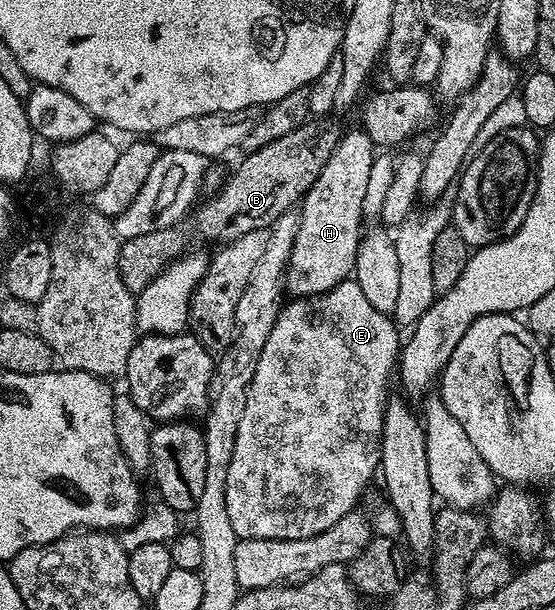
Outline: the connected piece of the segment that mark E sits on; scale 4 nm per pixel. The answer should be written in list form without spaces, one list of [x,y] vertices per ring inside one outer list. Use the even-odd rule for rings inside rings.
[[[347,280],[347,281],[344,281],[344,282],[341,282],[341,283],[340,283],[340,284],[336,284],[336,288],[332,288],[332,289],[331,289],[331,290],[329,290],[329,291],[328,291],[328,292],[324,292],[324,293],[323,293],[323,294],[317,294],[317,295],[316,295],[316,296],[308,296],[308,297],[307,297],[307,298],[294,298],[294,299],[293,299],[293,300],[290,300],[290,301],[287,301],[287,302],[286,302],[286,303],[285,303],[285,305],[283,305],[283,306],[282,306],[282,308],[281,308],[281,314],[280,314],[280,315],[279,315],[279,317],[278,317],[278,319],[277,319],[277,320],[276,320],[276,322],[275,322],[275,327],[274,327],[274,328],[272,328],[272,332],[270,332],[270,333],[269,333],[269,335],[268,335],[268,340],[266,340],[266,341],[265,341],[265,345],[264,345],[264,350],[263,350],[263,352],[262,352],[262,353],[261,353],[261,355],[260,355],[260,362],[259,362],[259,364],[258,364],[258,365],[257,365],[257,367],[256,367],[256,374],[255,374],[255,375],[254,375],[254,376],[253,376],[253,378],[252,378],[252,382],[251,382],[251,384],[250,384],[250,387],[249,387],[249,388],[248,388],[248,390],[247,390],[247,400],[246,400],[246,401],[245,401],[245,403],[244,403],[244,412],[242,412],[242,413],[241,413],[241,419],[240,419],[240,426],[239,426],[239,428],[238,428],[238,429],[237,429],[237,431],[236,431],[236,444],[235,444],[235,447],[234,447],[234,449],[233,449],[233,455],[232,455],[232,462],[231,462],[231,464],[229,464],[229,465],[228,465],[228,482],[227,482],[227,508],[228,508],[228,515],[229,515],[229,519],[230,519],[230,520],[232,520],[232,528],[234,528],[234,529],[235,529],[235,532],[236,532],[236,534],[237,534],[237,535],[239,535],[239,536],[249,536],[249,537],[252,537],[252,538],[287,538],[287,539],[288,539],[288,540],[300,540],[300,539],[301,539],[301,538],[307,538],[307,537],[308,537],[308,536],[316,536],[316,535],[317,535],[317,534],[319,534],[319,533],[320,533],[320,532],[324,532],[324,531],[325,531],[325,530],[327,530],[327,529],[328,529],[328,528],[332,528],[332,524],[336,524],[336,523],[337,523],[337,522],[338,522],[338,521],[340,521],[340,520],[341,520],[341,518],[343,518],[343,517],[344,517],[344,516],[348,516],[348,512],[349,512],[349,511],[350,511],[350,510],[353,510],[353,509],[355,509],[355,507],[357,507],[357,506],[358,506],[358,505],[359,505],[359,503],[358,503],[358,497],[360,497],[360,496],[361,496],[361,494],[362,494],[362,488],[363,488],[363,487],[364,487],[364,486],[365,486],[365,485],[366,485],[366,484],[367,484],[367,483],[368,483],[368,482],[369,482],[369,480],[370,480],[370,477],[372,477],[372,476],[373,476],[373,474],[374,474],[374,477],[375,477],[375,474],[376,474],[376,471],[377,471],[377,470],[378,470],[378,469],[379,469],[379,466],[380,466],[380,448],[381,448],[381,447],[382,447],[382,429],[383,429],[383,428],[384,428],[384,412],[385,412],[385,411],[386,411],[386,404],[387,404],[387,401],[388,401],[388,393],[387,393],[387,394],[386,394],[386,385],[388,385],[388,384],[389,384],[389,382],[390,382],[390,378],[391,378],[391,382],[392,382],[392,375],[393,375],[393,374],[394,374],[394,373],[395,373],[395,370],[396,370],[396,363],[397,363],[397,360],[398,360],[398,356],[399,356],[399,353],[400,353],[400,337],[399,337],[399,338],[398,338],[398,333],[400,333],[400,330],[399,330],[399,327],[398,327],[398,326],[397,326],[397,325],[396,325],[396,323],[395,323],[395,321],[394,321],[394,319],[393,319],[393,317],[391,317],[391,315],[388,315],[388,314],[381,314],[381,313],[380,313],[380,312],[376,312],[376,308],[372,308],[372,304],[368,304],[368,299],[367,299],[367,297],[365,297],[365,296],[364,296],[364,292],[360,292],[360,284],[359,284],[359,283],[358,283],[358,282],[356,282],[356,281],[353,281],[353,280]]]

